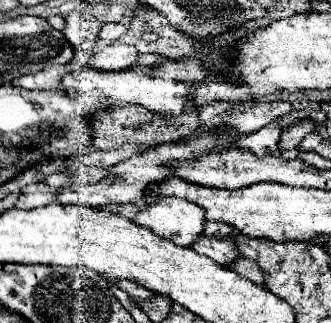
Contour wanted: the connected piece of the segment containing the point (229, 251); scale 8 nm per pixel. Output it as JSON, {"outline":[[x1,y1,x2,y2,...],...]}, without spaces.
{"outline":[[205,234,197,238,197,244,193,244,193,250,203,256,209,256,221,266,231,264,239,256,237,246,233,244,231,238,215,238,215,236,205,236]]}

